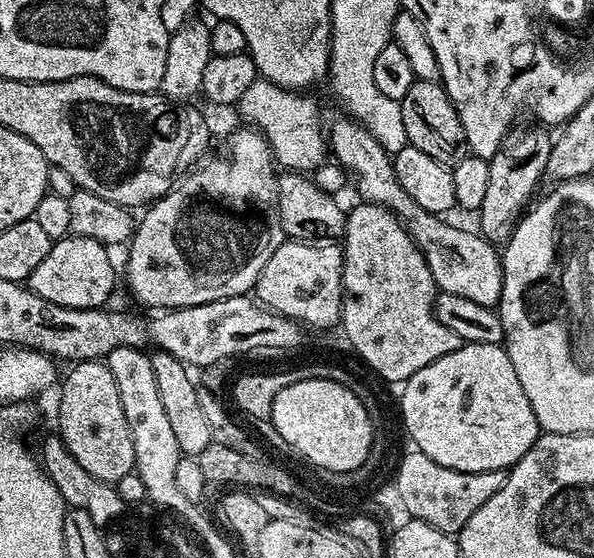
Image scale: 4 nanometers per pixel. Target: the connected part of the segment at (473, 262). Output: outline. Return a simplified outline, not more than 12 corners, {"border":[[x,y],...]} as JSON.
{"border":[[349,117],[328,125],[357,198],[414,238],[437,290],[494,307],[499,248],[420,209],[391,152]]}

